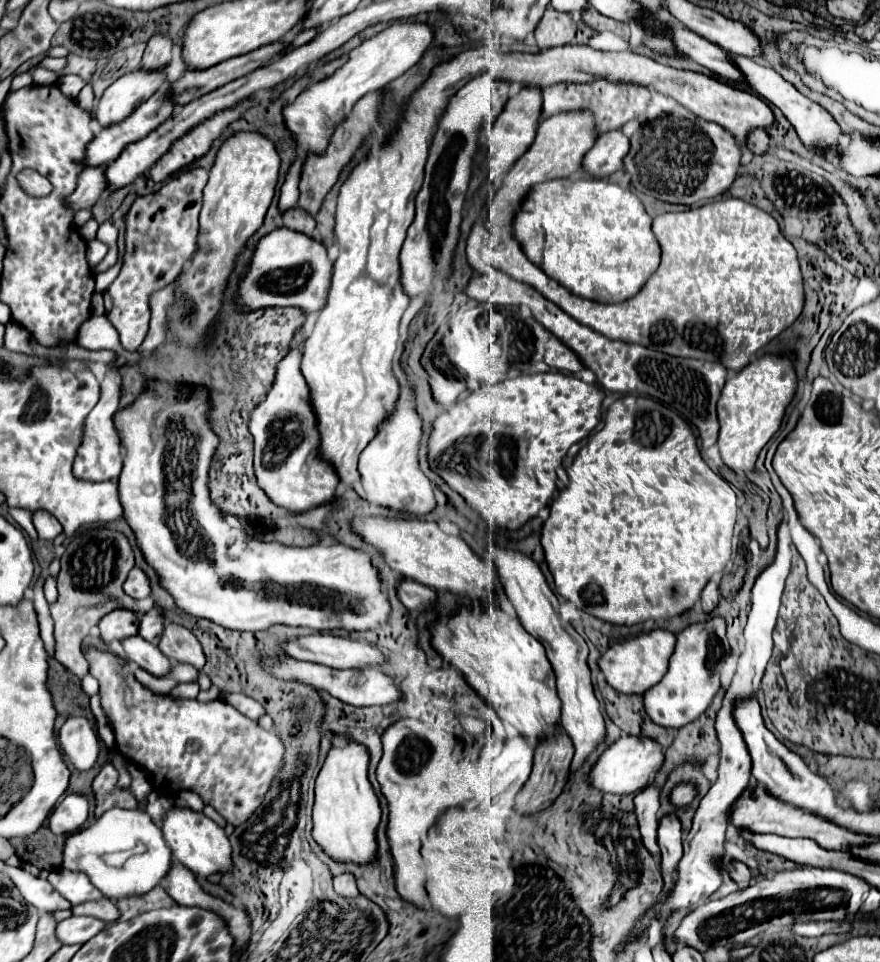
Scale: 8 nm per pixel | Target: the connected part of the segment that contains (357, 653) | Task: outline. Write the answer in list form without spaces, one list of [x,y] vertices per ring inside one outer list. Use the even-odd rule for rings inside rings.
[[[324,633],[292,637],[282,643],[282,651],[290,657],[318,661],[336,669],[360,669],[362,665],[378,665],[386,661],[386,657],[368,643]]]

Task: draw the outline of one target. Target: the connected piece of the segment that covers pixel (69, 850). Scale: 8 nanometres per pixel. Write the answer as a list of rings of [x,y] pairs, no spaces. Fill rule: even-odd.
[[[114,807],[114,809],[106,811],[100,819],[96,819],[94,825],[90,825],[88,829],[78,831],[78,833],[74,833],[74,835],[70,835],[66,839],[62,867],[86,873],[90,877],[92,885],[98,891],[102,891],[102,895],[106,895],[108,899],[118,901],[118,899],[126,899],[126,897],[136,897],[136,895],[148,893],[168,873],[170,863],[172,863],[172,853],[170,853],[166,841],[162,839],[162,831],[152,823],[148,813],[142,813],[142,811],[136,811],[136,809],[134,811],[126,811],[126,809]]]

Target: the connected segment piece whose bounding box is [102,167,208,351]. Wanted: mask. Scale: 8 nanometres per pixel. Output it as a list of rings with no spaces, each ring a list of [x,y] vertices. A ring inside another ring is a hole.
[[[202,167],[188,169],[170,179],[160,191],[138,197],[126,215],[126,255],[120,275],[104,289],[106,319],[114,325],[120,345],[126,351],[136,351],[148,333],[150,293],[166,287],[178,275],[182,265],[196,251],[198,213],[202,209],[202,189],[208,181],[208,171]]]

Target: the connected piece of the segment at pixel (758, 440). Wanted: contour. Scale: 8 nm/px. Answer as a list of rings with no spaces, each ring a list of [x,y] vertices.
[[[764,355],[750,361],[742,371],[730,377],[718,401],[720,437],[718,447],[724,465],[742,473],[752,471],[760,449],[780,429],[786,407],[796,393],[794,363],[786,355]]]

